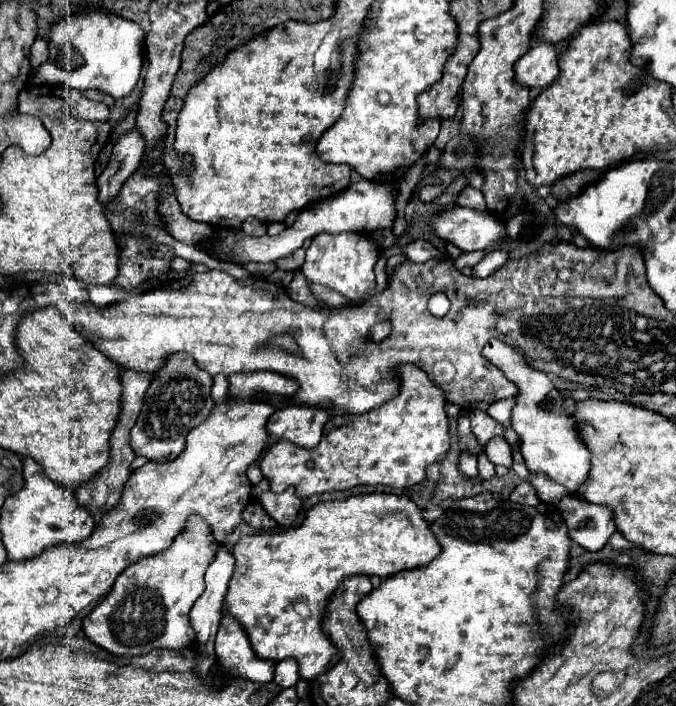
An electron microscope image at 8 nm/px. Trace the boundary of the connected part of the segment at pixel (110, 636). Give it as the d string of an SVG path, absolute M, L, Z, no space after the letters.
M191 517L189 525L183 533L179 533L173 541L173 545L157 555L145 557L139 563L129 565L115 581L109 595L83 619L83 633L89 641L95 645L107 649L113 655L145 655L153 649L183 649L195 643L195 631L189 623L189 611L197 597L203 595L205 583L203 575L209 563L213 561L213 555L217 551L217 543L213 541L213 535L207 527L207 523L201 517Z

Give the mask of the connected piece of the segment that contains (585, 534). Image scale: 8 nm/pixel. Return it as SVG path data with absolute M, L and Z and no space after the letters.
M567 495L561 499L559 509L569 527L569 537L587 551L603 549L615 531L611 507L593 505L577 495Z

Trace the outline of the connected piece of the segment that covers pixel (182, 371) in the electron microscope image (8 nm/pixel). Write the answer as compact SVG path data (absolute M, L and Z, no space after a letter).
M173 355L153 377L151 387L145 393L143 411L131 429L133 451L153 461L173 461L185 449L187 433L201 425L213 411L215 403L211 399L211 385L211 375L201 371L189 355Z

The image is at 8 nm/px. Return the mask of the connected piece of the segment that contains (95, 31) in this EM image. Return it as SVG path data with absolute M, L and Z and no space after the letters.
M85 9L75 13L73 17L61 17L57 23L53 23L49 31L49 59L35 71L33 85L69 85L79 91L83 89L101 89L109 93L111 97L125 97L133 91L133 87L139 81L143 57L145 57L145 33L141 25L135 21L123 19L119 15L113 15L105 9Z

